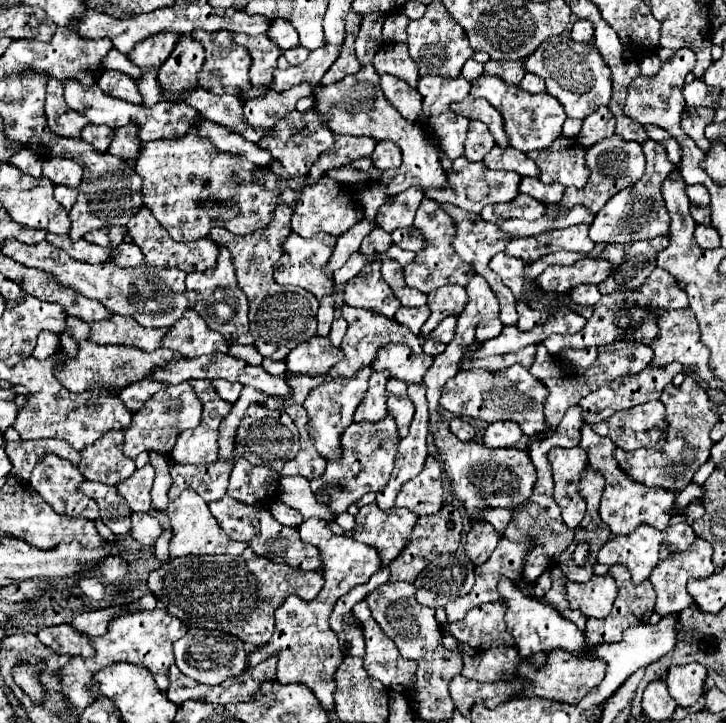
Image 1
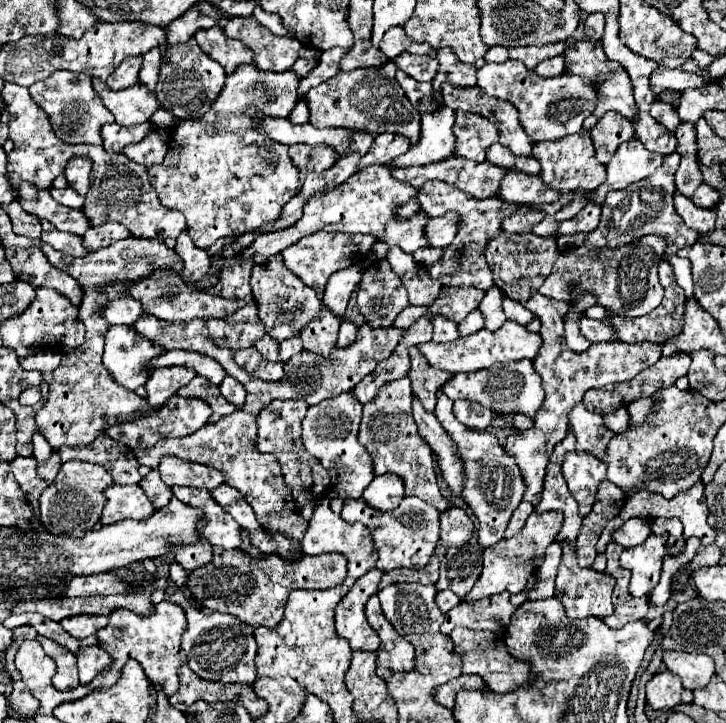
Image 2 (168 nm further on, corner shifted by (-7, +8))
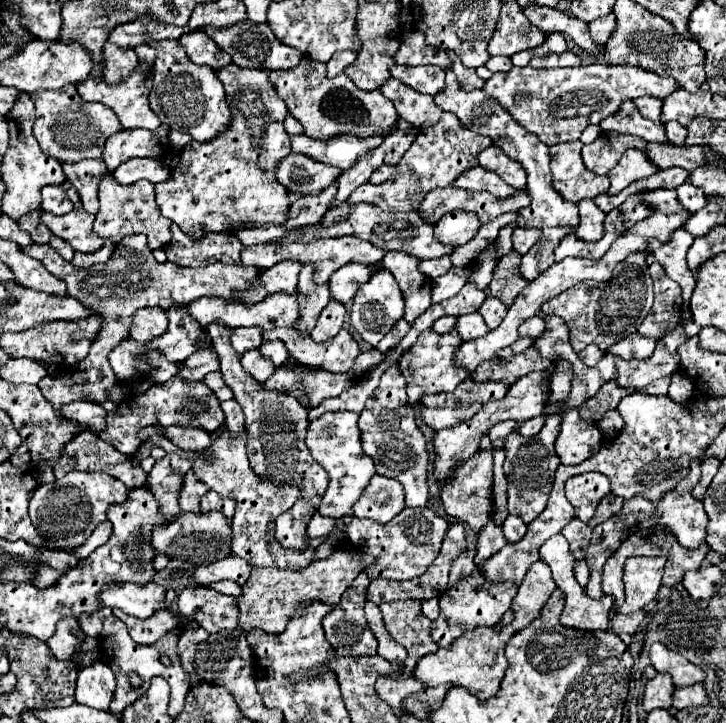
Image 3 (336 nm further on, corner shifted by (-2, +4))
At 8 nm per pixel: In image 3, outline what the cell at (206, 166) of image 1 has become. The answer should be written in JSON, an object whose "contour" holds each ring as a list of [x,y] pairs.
{"contour":[[[233,64],[217,70],[217,78],[223,82],[223,86],[233,84],[233,130],[225,130],[221,138],[213,138],[213,142],[207,144],[197,144],[191,140],[181,152],[181,166],[185,166],[189,174],[173,170],[167,182],[155,184],[161,214],[171,218],[181,230],[189,230],[189,234],[201,234],[201,230],[227,232],[231,226],[257,222],[283,224],[287,220],[289,192],[275,178],[275,164],[291,152],[291,140],[283,128],[287,106],[281,102],[281,98],[277,98],[277,94],[273,94],[273,86],[269,86],[267,76],[267,70],[249,70]]]}

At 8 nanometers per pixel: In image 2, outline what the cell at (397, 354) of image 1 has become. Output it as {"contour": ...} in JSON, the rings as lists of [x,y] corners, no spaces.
{"contour":[[[506,322],[502,328],[490,332],[490,330],[478,330],[476,334],[470,336],[460,336],[454,342],[448,344],[436,344],[436,342],[426,342],[426,344],[418,344],[418,350],[426,356],[428,364],[432,368],[438,370],[446,370],[446,372],[474,372],[474,370],[482,370],[492,366],[494,362],[512,362],[512,360],[522,360],[522,358],[534,358],[538,354],[540,348],[540,334],[534,332],[526,332],[522,324],[516,322]]]}

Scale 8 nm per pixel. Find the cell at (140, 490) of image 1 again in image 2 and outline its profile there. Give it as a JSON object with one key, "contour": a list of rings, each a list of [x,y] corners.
{"contour":[[[150,470],[142,480],[140,480],[140,488],[144,490],[144,494],[148,496],[148,500],[154,504],[154,508],[162,508],[166,506],[166,502],[172,496],[172,488],[166,486],[160,480],[158,470]]]}

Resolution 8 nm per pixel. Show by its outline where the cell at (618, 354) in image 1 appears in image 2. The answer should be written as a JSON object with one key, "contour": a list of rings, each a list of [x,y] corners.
{"contour":[[[538,290],[532,292],[530,300],[524,304],[534,316],[542,322],[542,346],[540,352],[534,358],[534,368],[542,376],[542,386],[546,392],[542,412],[538,412],[538,418],[534,420],[534,426],[526,432],[512,432],[506,438],[504,450],[514,454],[518,458],[518,466],[522,470],[522,476],[526,478],[526,494],[524,500],[538,504],[538,498],[542,494],[542,478],[546,474],[546,464],[550,460],[552,448],[556,442],[560,442],[566,436],[568,430],[568,414],[570,410],[582,400],[584,392],[590,388],[602,388],[606,384],[618,384],[626,382],[628,378],[634,378],[644,368],[658,362],[662,356],[662,344],[656,342],[638,342],[638,344],[624,344],[624,342],[600,342],[592,344],[587,352],[576,354],[566,348],[566,342],[562,338],[564,334],[564,314],[570,310],[570,304],[564,300],[552,300],[548,296],[542,296]]]}

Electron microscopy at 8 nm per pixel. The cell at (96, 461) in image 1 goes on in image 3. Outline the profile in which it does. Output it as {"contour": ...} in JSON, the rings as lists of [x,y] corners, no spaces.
{"contour":[[[95,432],[89,434],[79,434],[73,442],[69,442],[69,446],[65,446],[65,454],[61,456],[61,462],[57,462],[57,466],[53,468],[55,478],[63,478],[65,474],[79,470],[79,472],[105,472],[117,480],[121,480],[129,490],[137,488],[143,484],[145,480],[145,472],[139,466],[131,466],[129,456],[121,454],[119,450],[113,450],[113,446],[109,446],[107,442],[101,442],[101,438],[97,438]]]}

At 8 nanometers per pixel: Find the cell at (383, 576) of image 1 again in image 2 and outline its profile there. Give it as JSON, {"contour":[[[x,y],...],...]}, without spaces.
{"contour":[[[372,568],[354,582],[348,594],[336,606],[336,632],[350,642],[352,650],[378,650],[380,638],[366,622],[364,604],[378,592],[384,572]]]}

